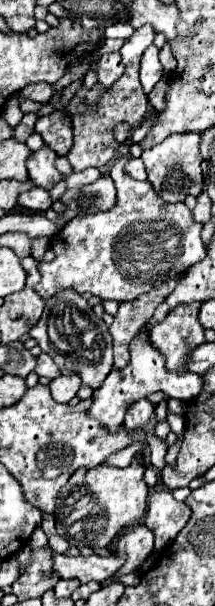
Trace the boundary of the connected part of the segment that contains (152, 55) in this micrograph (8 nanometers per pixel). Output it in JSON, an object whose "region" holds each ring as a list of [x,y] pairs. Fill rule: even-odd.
{"region":[[[152,44],[150,48],[146,48],[142,62],[140,62],[140,82],[146,94],[150,94],[150,90],[160,82],[162,78],[162,64],[158,60],[158,48]]]}

